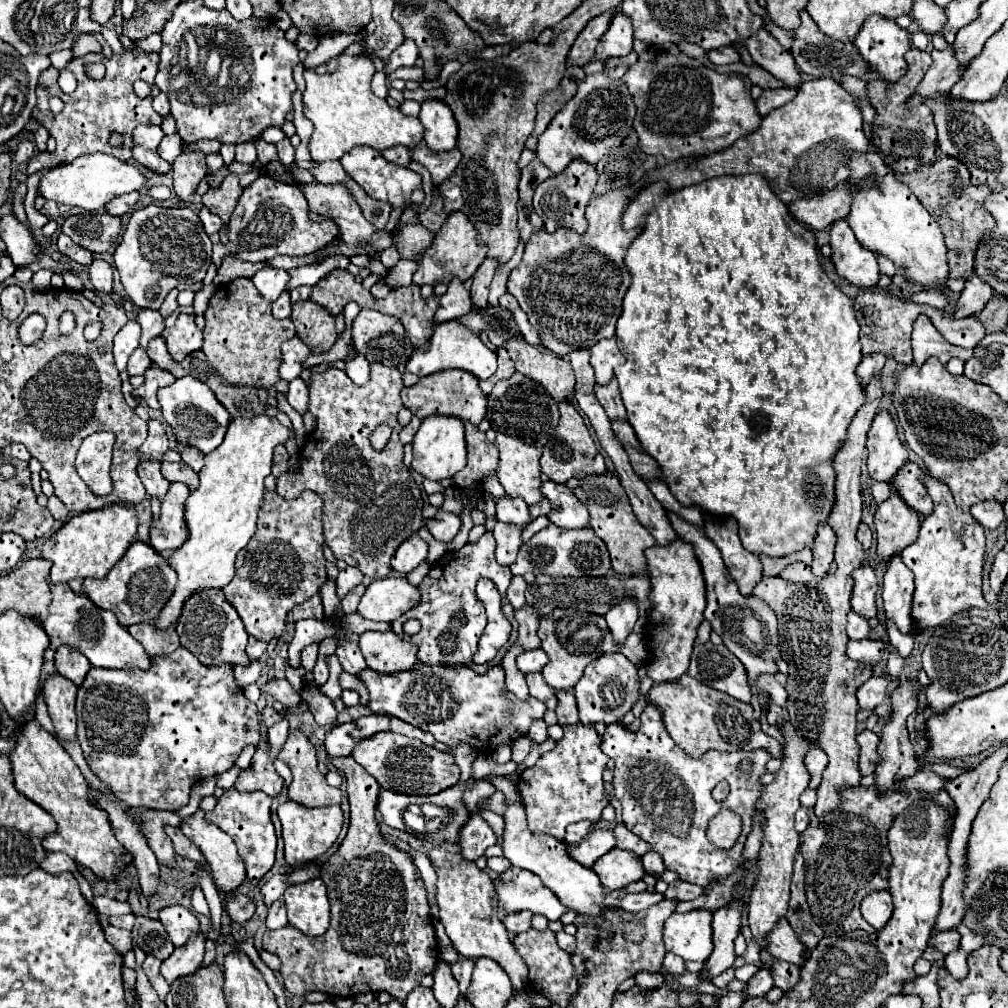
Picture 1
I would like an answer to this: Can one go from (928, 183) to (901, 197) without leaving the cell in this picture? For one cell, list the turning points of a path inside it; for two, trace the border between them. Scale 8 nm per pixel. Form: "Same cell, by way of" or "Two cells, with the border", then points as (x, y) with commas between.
Two cells, with the border (897, 175), (897, 179), (914, 193), (914, 196), (926, 208), (930, 216), (938, 221), (940, 230), (944, 235), (949, 262)

